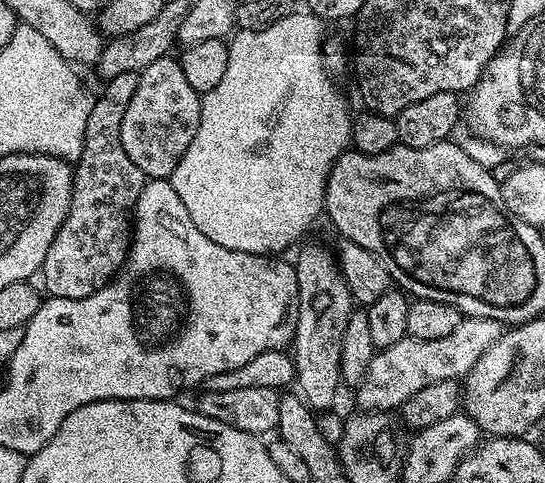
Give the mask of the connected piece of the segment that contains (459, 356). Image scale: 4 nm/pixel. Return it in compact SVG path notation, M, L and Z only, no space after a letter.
M465 317L455 333L439 337L439 341L419 341L406 337L395 345L380 348L367 369L367 377L356 388L357 403L361 406L358 408L365 413L389 413L400 409L424 386L460 380L469 374L475 361L479 361L479 357L483 357L483 353L487 353L487 349L491 349L491 345L495 345L502 334L503 324L499 321Z

